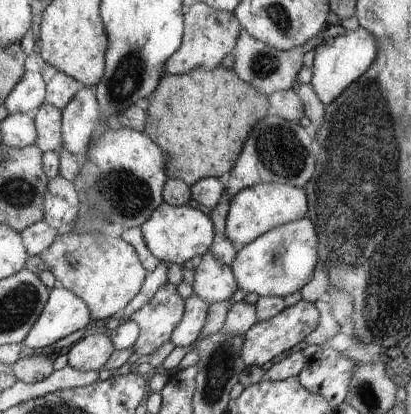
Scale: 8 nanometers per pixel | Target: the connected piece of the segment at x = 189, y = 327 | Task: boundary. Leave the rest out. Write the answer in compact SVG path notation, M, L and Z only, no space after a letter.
M193 294L185 299L185 316L170 341L180 347L190 347L195 343L207 321L209 307L208 301L199 295Z

